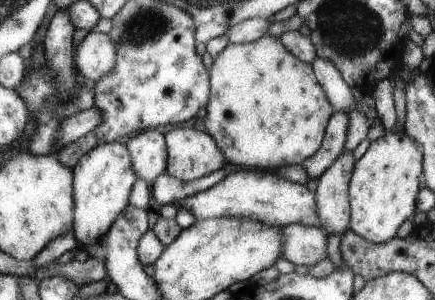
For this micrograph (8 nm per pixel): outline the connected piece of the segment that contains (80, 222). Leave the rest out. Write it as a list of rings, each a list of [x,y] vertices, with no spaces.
[[[116,141],[97,145],[90,153],[86,153],[72,170],[74,237],[80,248],[96,245],[100,237],[108,233],[114,221],[129,207],[130,192],[137,183],[137,173],[133,169],[132,158],[128,157],[128,149]]]

